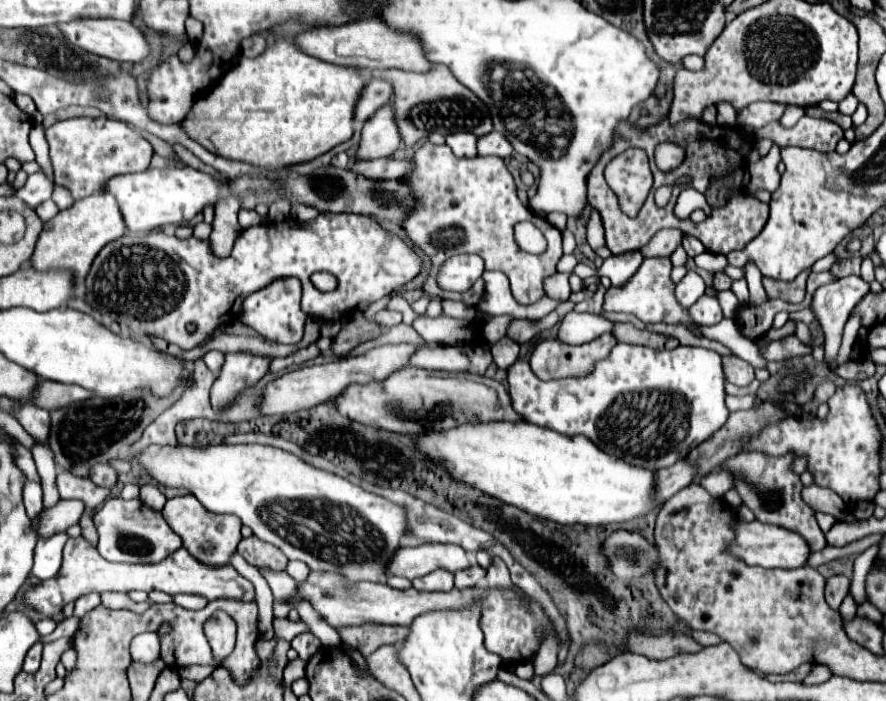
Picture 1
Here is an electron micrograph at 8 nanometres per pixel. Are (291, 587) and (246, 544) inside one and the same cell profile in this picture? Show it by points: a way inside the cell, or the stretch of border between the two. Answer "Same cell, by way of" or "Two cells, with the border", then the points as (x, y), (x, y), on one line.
Two cells, with the border (258, 568), (269, 568), (273, 571), (286, 570)

